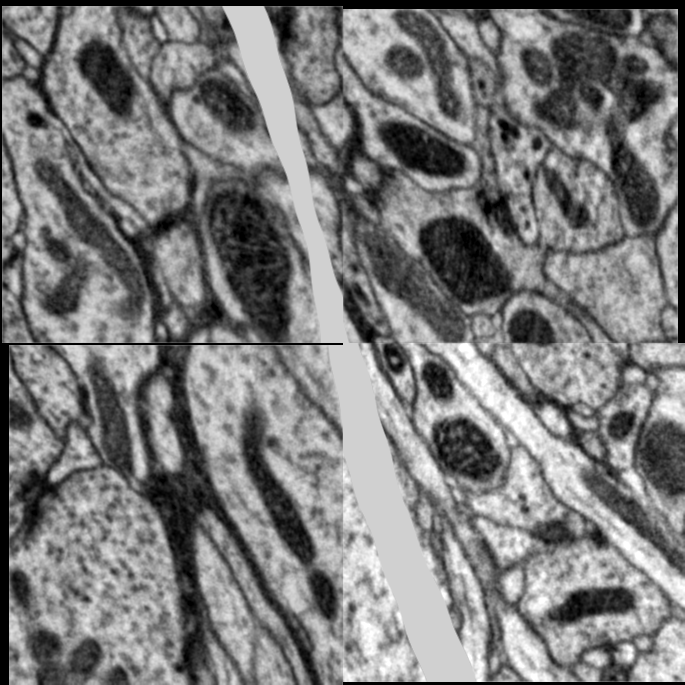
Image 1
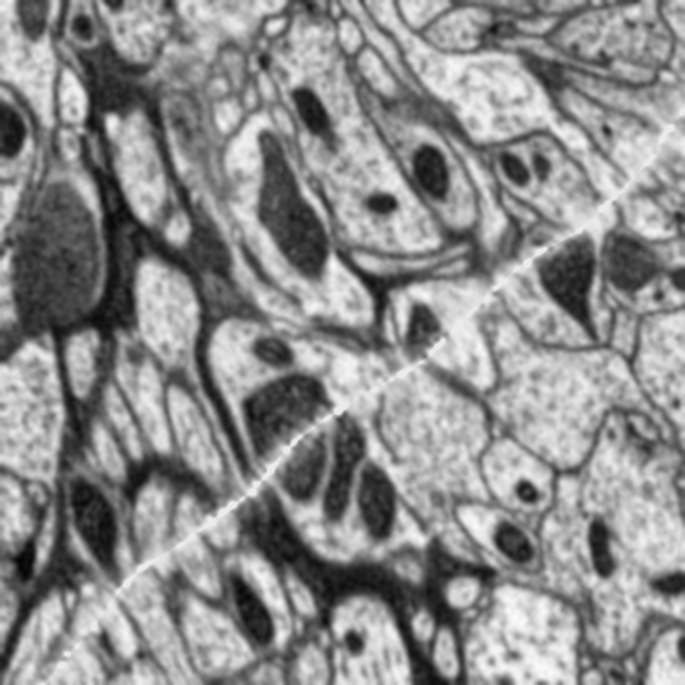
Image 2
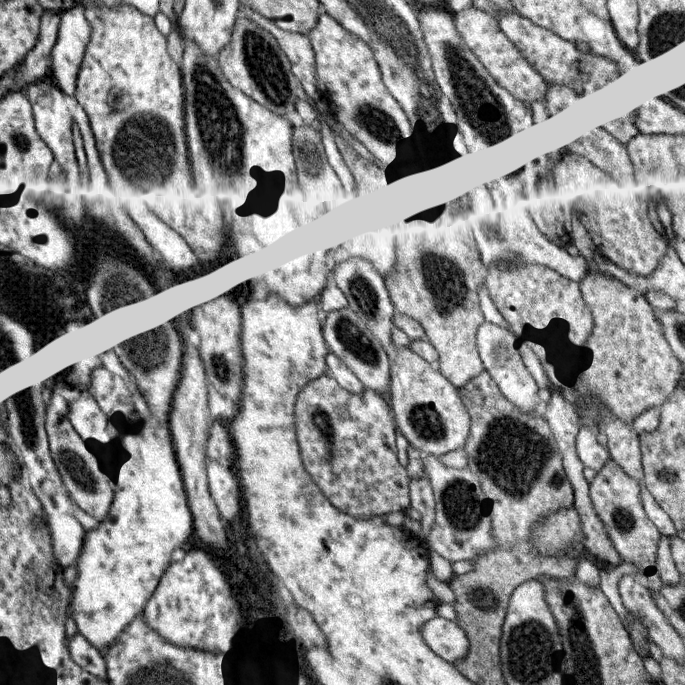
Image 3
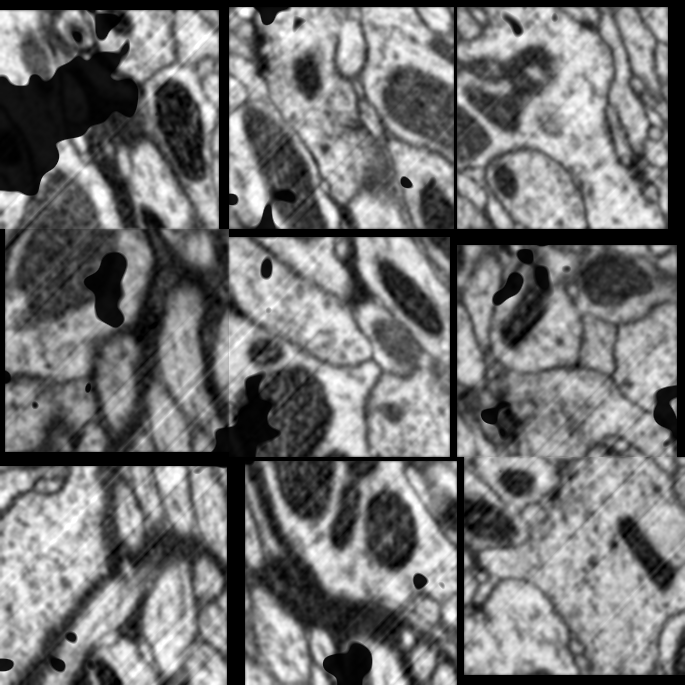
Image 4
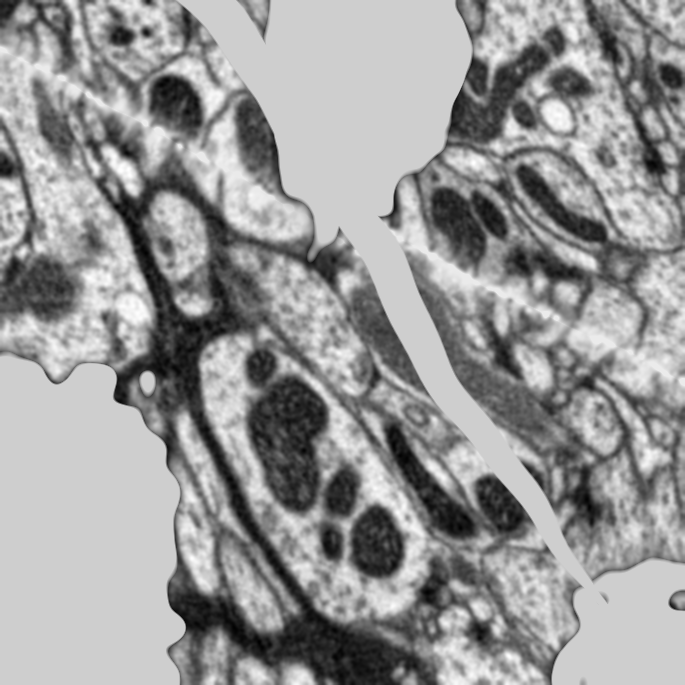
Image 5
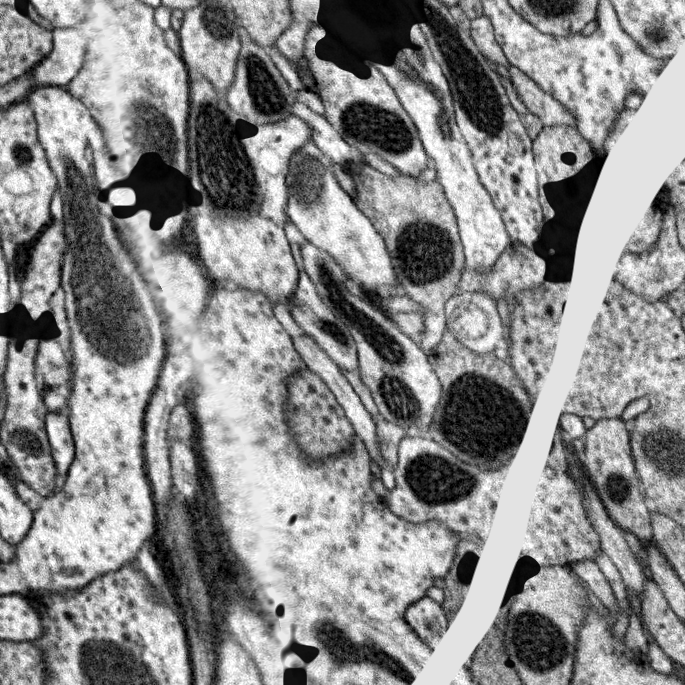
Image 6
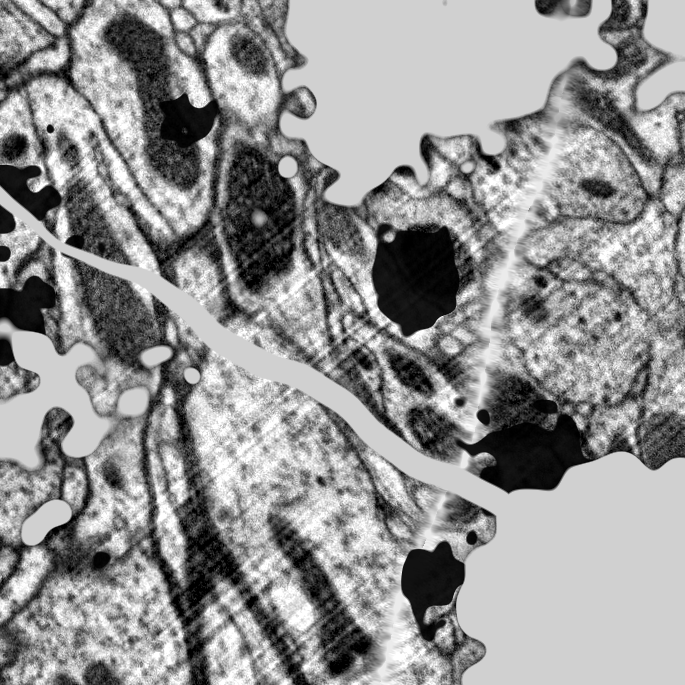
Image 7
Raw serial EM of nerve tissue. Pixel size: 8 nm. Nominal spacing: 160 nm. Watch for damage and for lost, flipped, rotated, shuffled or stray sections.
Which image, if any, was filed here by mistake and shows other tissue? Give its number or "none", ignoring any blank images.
none

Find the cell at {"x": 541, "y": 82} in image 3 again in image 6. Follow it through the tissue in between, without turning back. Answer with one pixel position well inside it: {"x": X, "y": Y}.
{"x": 481, "y": 28}

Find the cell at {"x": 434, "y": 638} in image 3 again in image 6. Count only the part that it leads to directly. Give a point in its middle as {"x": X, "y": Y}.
{"x": 426, "y": 619}

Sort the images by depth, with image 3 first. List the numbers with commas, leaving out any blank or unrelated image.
3, 6, 7, 1, 5, 4, 2

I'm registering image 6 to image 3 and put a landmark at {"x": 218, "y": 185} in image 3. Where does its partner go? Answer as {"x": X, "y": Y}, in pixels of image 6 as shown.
{"x": 210, "y": 174}

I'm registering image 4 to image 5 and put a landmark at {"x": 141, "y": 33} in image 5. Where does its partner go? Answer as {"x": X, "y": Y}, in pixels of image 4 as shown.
{"x": 143, "y": 33}

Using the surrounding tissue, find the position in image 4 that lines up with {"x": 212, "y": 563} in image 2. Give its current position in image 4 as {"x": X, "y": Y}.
{"x": 202, "y": 573}

